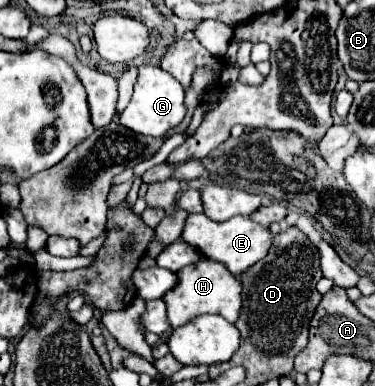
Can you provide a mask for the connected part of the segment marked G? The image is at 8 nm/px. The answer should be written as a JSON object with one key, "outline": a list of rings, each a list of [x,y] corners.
{"outline":[[[142,65],[138,83],[134,87],[132,101],[128,107],[118,115],[120,123],[136,133],[142,135],[152,135],[152,137],[162,137],[170,129],[178,127],[186,115],[186,105],[184,105],[184,87],[164,69],[152,67],[152,65]]]}

